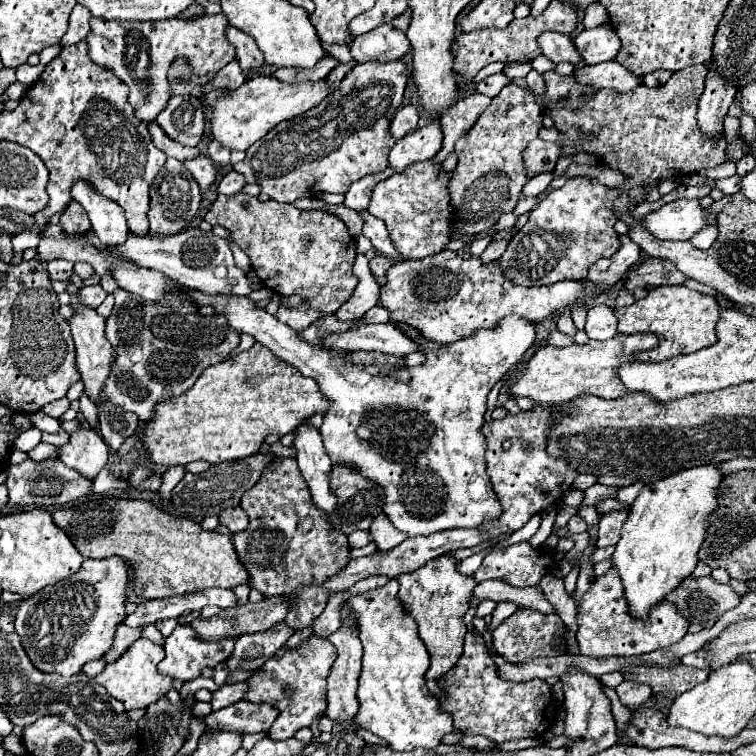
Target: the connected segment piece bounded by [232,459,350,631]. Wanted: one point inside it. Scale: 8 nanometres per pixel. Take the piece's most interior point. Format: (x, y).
(287, 546)

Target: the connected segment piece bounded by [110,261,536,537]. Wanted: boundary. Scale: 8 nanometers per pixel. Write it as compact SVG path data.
M120 261L112 267L114 281L120 289L126 289L142 299L160 299L168 295L172 289L182 289L186 295L196 299L198 305L212 303L216 313L226 315L228 323L240 331L256 337L258 343L272 349L272 353L296 367L302 375L312 377L320 393L330 401L330 407L324 413L324 423L318 429L324 441L324 449L334 465L346 465L356 469L368 481L380 485L384 489L384 505L382 511L390 519L390 523L406 533L408 537L430 535L444 529L454 527L478 527L482 521L490 521L500 517L500 503L490 487L490 479L486 475L486 439L482 435L484 413L486 413L486 397L496 381L500 381L510 367L514 367L524 351L534 345L536 339L536 323L528 321L520 315L508 315L496 325L496 329L478 329L474 337L464 337L454 343L446 343L440 349L428 351L426 361L416 367L366 367L346 361L342 353L332 349L320 349L316 345L306 343L292 331L288 325L280 323L274 315L264 309L256 309L248 297L206 297L204 293L192 291L188 287L180 287L176 281L152 271L142 265L132 265L132 261Z

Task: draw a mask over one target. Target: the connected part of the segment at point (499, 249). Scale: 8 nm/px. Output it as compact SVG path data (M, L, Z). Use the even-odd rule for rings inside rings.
M494 239L488 247L486 247L486 251L482 253L482 261L484 263L490 263L490 261L496 261L502 253L504 253L504 249L508 247L508 239L502 239L502 241L498 241L498 239Z

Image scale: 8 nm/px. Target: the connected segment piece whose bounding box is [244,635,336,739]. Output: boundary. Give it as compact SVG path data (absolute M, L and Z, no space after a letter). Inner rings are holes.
M308 637L302 641L296 649L284 651L278 649L272 659L268 659L262 665L262 671L258 671L248 683L252 689L244 695L244 701L252 703L270 703L280 709L278 719L274 721L272 729L268 731L268 737L272 739L290 739L296 735L298 729L308 727L316 717L320 717L326 709L326 677L330 673L330 667L336 659L334 645L326 639ZM292 685L294 693L286 693L282 687Z

